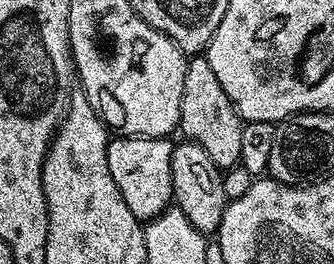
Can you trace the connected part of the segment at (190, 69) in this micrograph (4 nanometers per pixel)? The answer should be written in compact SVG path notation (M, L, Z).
M195 56L188 61L185 72L185 88L181 96L181 116L178 129L183 130L184 139L201 144L205 152L209 152L209 160L220 168L239 165L241 156L241 132L244 119L235 111L235 105L225 96L225 88L221 88L221 80L213 68L209 68L206 57Z

